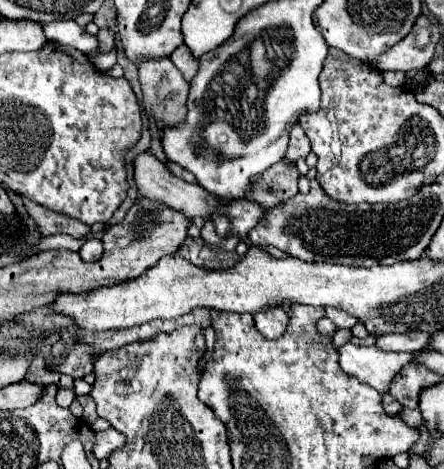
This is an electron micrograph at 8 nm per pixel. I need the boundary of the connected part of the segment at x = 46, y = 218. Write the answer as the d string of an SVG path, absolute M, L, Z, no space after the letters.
M22 197L22 201L24 201L24 207L26 207L28 215L38 225L42 237L50 237L50 235L56 235L56 233L66 233L70 237L82 239L82 237L86 237L90 233L90 227L86 231L84 223L76 223L76 219L68 219L68 217L62 217L60 213L56 213L52 209L40 207L38 203L34 203L28 197Z

